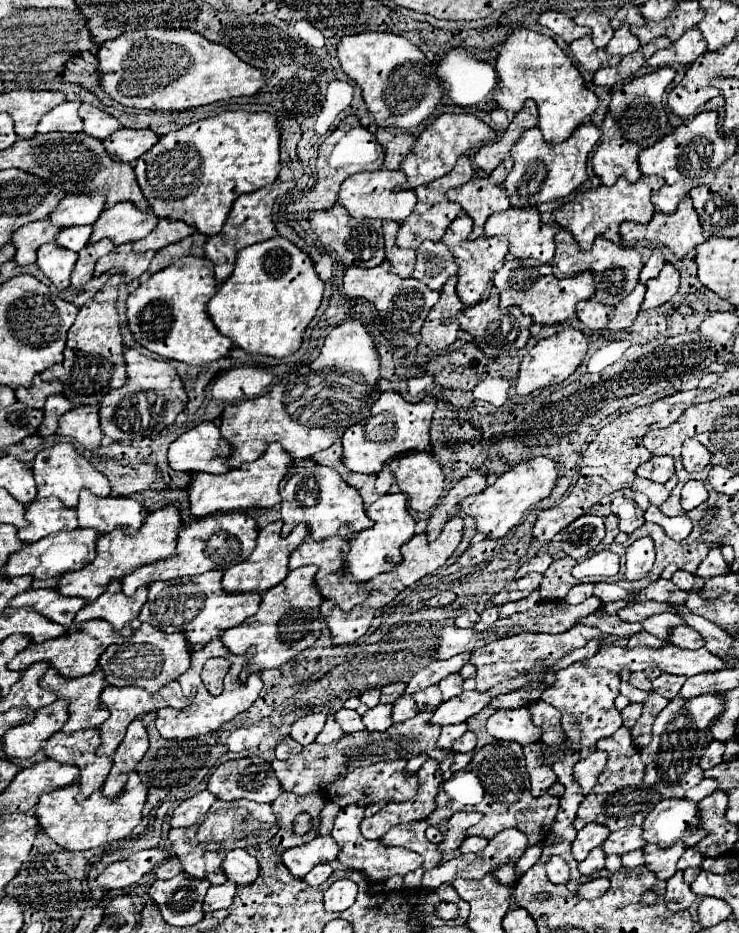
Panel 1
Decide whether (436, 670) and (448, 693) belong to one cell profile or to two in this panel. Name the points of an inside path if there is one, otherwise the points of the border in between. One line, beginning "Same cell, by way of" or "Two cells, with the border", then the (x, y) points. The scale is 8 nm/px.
Two cells, with the border (438, 685), (443, 679), (445, 679), (445, 677), (448, 677), (453, 673), (459, 672)

